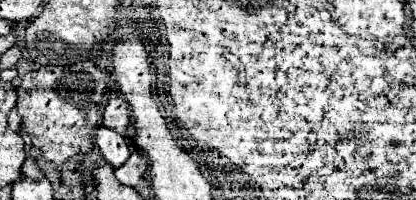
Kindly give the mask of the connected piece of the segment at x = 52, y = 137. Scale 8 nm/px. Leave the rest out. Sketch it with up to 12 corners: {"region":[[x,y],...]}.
{"region":[[41,66],[17,88],[23,130],[63,164],[95,146],[107,74]]}

